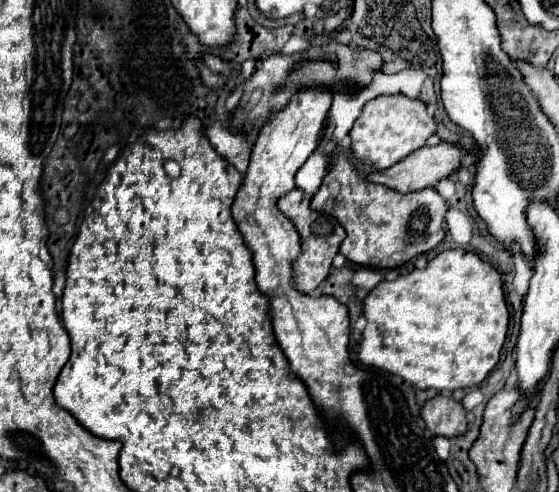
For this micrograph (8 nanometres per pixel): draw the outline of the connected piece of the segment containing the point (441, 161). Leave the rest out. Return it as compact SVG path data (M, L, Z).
M441 142L437 146L423 146L421 150L415 150L413 154L409 154L409 158L401 160L397 166L391 166L389 170L383 170L383 172L373 172L369 174L369 180L371 182L377 182L377 184L385 184L387 188L393 188L393 190L399 190L403 194L407 192L419 192L419 190L425 190L429 186L435 186L439 180L451 176L453 172L457 172L461 168L461 160L467 156L467 150L457 146L457 144L447 144L447 142Z

